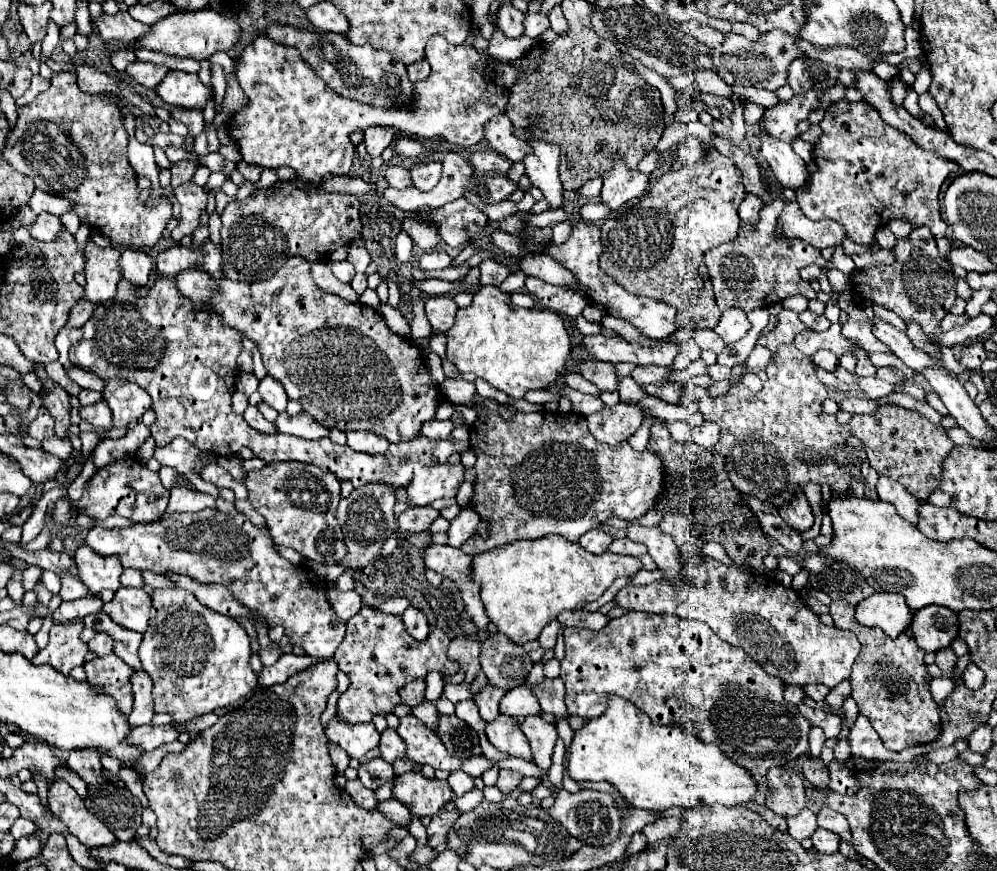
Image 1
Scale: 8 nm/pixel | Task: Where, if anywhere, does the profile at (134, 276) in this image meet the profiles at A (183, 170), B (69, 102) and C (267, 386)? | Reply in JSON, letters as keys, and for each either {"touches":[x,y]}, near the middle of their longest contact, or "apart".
{"A":"apart","B":{"touches":[133,247]},"C":"apart"}

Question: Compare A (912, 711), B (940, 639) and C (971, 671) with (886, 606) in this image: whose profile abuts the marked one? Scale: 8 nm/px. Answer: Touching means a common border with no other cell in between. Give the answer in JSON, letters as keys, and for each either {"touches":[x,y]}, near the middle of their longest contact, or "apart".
{"A":{"touches":[885,633]},"B":{"touches":[911,620]},"C":"apart"}

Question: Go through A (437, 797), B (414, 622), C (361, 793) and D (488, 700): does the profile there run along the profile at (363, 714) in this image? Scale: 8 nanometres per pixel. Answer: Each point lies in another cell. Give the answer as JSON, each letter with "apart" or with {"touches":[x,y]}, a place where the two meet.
{"A":"apart","B":{"touches":[410,634]},"C":"apart","D":"apart"}

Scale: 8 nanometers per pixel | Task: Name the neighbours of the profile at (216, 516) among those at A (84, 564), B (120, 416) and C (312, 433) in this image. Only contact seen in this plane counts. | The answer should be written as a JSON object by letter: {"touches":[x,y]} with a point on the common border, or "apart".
{"A":{"touches":[106,555]},"B":"apart","C":"apart"}

